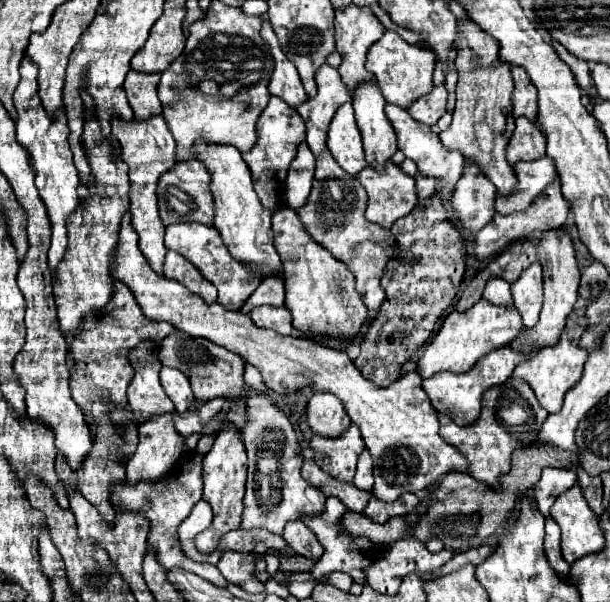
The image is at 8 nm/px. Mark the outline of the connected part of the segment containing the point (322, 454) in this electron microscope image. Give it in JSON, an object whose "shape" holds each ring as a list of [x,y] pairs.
{"shape":[[[352,423],[340,437],[314,435],[310,445],[316,451],[316,463],[340,481],[352,481],[356,459],[364,447],[360,429]]]}

